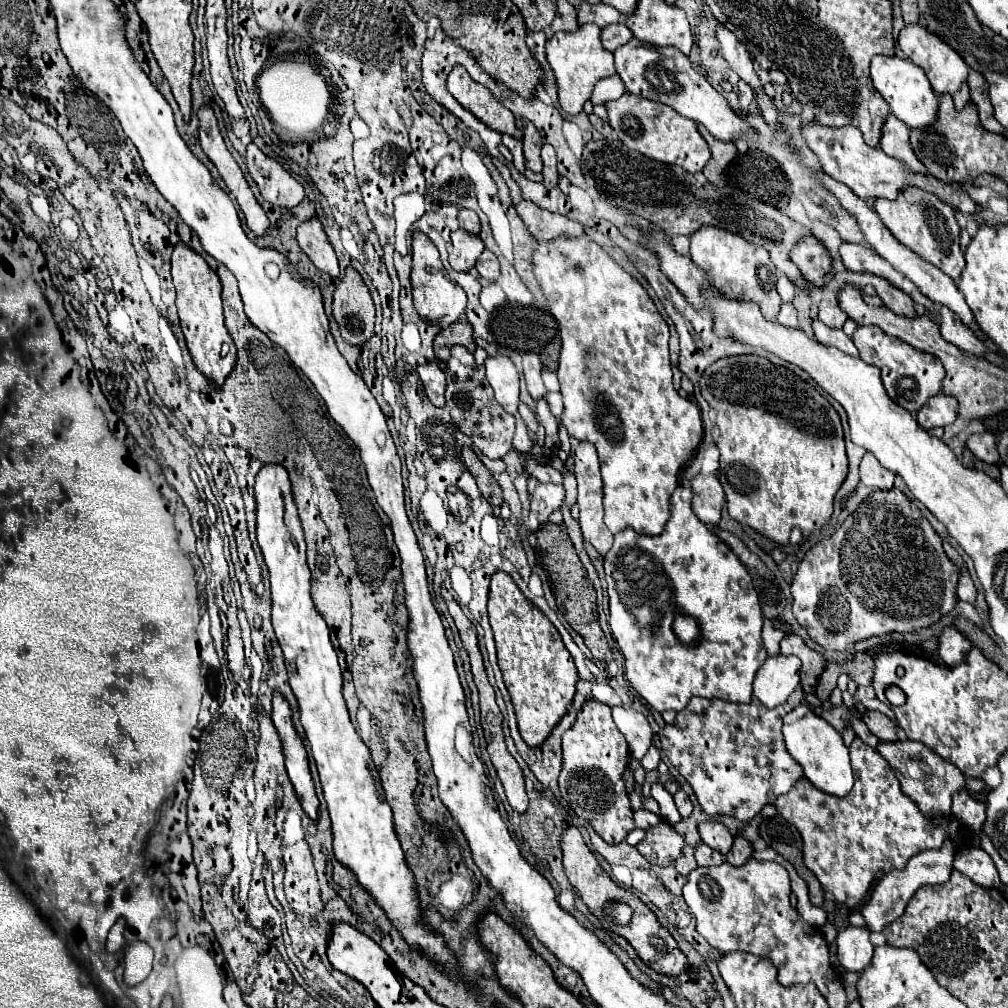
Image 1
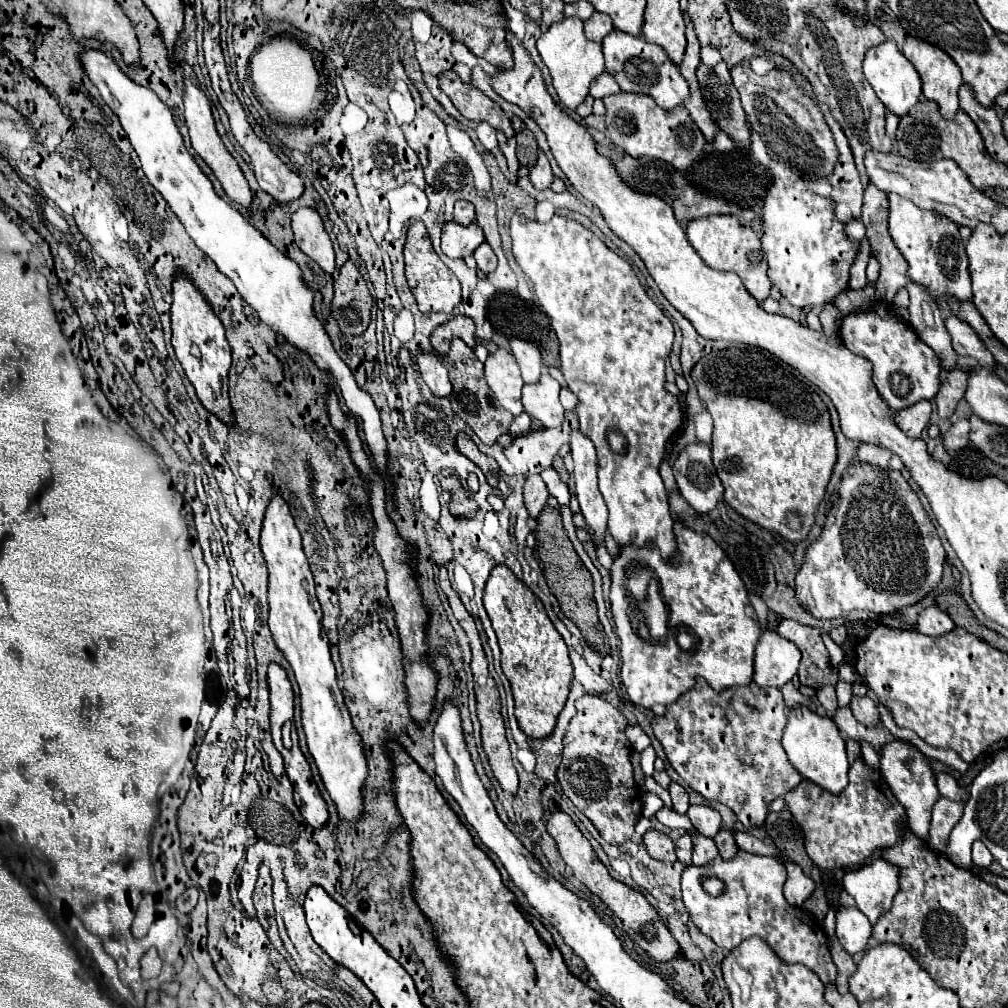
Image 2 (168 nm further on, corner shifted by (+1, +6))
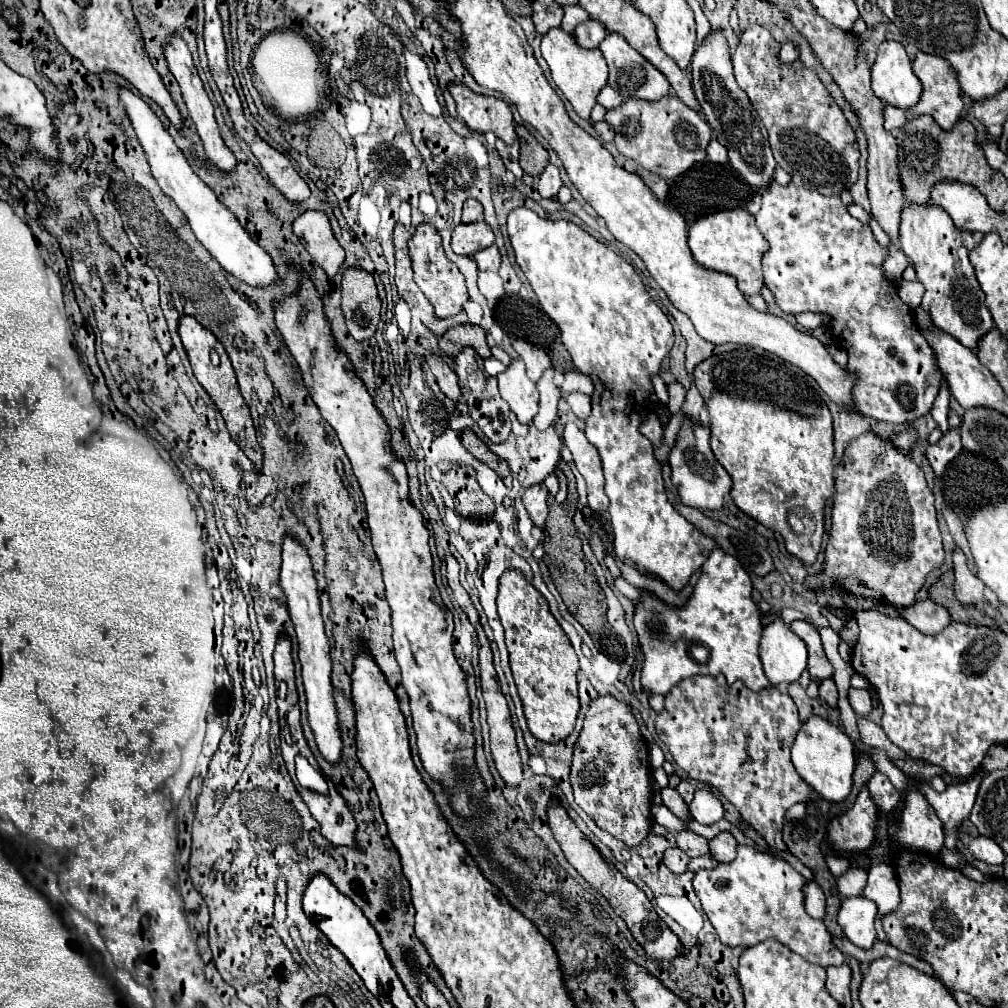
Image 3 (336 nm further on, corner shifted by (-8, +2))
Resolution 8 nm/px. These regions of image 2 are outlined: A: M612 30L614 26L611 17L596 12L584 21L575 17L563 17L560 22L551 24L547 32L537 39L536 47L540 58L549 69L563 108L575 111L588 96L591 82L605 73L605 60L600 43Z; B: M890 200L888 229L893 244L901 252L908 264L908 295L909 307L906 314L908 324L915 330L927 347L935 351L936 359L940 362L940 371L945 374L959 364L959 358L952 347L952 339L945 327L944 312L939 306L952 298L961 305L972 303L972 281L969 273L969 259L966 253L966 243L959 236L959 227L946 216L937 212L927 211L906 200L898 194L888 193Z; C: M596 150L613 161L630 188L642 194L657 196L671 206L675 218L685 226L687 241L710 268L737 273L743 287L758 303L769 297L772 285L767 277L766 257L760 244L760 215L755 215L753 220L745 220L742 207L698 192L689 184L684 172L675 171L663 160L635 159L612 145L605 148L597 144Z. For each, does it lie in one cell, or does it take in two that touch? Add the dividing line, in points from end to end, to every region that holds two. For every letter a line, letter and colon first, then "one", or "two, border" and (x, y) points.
A: two, border (583, 21), (583, 34), (599, 43)
B: two, border (909, 280), (922, 287), (939, 302)
C: two, border (684, 225), (691, 219), (702, 215), (729, 213), (733, 214), (744, 224), (758, 230)

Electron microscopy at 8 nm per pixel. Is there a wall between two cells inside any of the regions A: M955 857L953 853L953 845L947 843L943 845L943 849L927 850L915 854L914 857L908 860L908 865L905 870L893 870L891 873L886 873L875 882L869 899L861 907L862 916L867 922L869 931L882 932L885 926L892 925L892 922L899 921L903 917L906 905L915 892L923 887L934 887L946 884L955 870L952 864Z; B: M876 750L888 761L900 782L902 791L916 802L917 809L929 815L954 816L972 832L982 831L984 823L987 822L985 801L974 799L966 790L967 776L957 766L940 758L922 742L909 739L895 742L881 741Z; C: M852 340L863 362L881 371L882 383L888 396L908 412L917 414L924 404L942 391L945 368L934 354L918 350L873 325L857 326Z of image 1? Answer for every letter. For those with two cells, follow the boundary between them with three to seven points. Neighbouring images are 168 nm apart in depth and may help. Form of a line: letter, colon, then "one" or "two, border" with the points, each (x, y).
A: one
B: two, border (966, 791), (958, 792), (952, 798), (951, 814)
C: one

